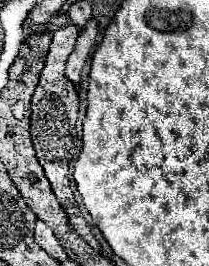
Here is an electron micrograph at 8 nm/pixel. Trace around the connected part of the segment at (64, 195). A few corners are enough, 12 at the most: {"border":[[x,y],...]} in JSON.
{"border":[[73,23],[51,39],[31,99],[39,163],[75,231],[101,249],[69,183],[79,91],[65,79]]}

